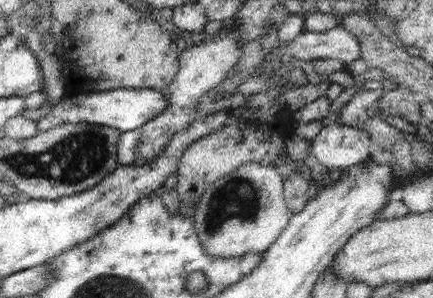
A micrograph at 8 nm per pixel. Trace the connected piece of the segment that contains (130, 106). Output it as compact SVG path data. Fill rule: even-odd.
M119 88L103 93L78 93L75 97L61 99L51 106L50 111L37 121L37 131L47 131L54 125L69 122L87 122L89 124L113 127L121 133L133 131L138 127L143 127L144 123L151 121L159 113L163 113L169 105L169 96L165 90L154 89L125 89Z

